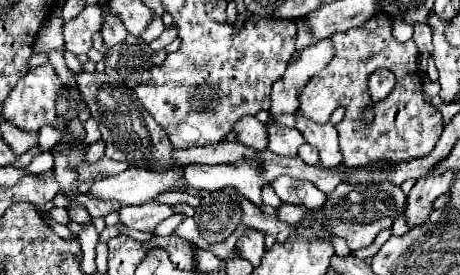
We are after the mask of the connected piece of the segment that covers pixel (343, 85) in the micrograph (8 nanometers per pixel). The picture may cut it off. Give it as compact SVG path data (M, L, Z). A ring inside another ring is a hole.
M372 17L368 23L364 23L364 27L336 33L330 37L330 41L334 43L336 55L332 63L324 67L324 71L314 75L300 89L300 115L324 125L330 121L330 115L336 107L346 109L344 119L336 125L346 167L364 167L376 159L400 163L428 155L442 133L442 115L438 107L424 101L416 43L412 39L406 43L396 41L390 21L382 21L378 17ZM382 67L396 75L396 87L386 99L372 101L366 81L370 73ZM366 107L374 111L374 121L370 125L364 125L360 119Z

